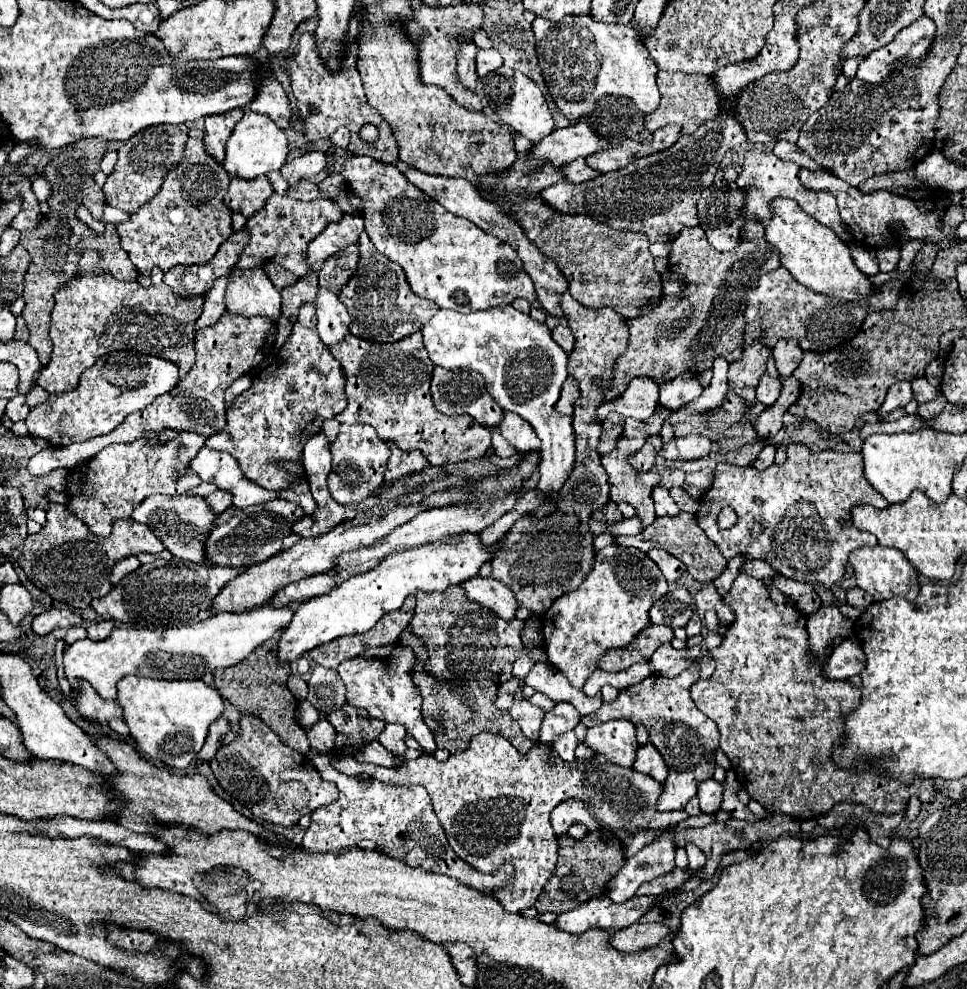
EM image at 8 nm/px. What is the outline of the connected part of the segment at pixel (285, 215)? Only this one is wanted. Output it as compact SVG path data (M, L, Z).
M273 193L265 205L247 219L247 227L251 231L251 241L245 247L245 251L241 253L239 259L239 267L255 267L261 261L275 261L279 265L283 265L287 271L295 273L297 277L307 277L309 273L313 273L313 267L307 263L305 255L307 255L307 243L311 239L315 239L329 223L335 223L343 217L343 211L339 209L339 205L331 199L317 199L317 201L295 201L287 195L277 195Z

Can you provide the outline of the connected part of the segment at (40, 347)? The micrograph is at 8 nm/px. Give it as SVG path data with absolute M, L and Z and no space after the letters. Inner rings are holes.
M83 139L81 143L71 145L65 149L59 157L55 157L47 167L43 177L53 185L53 195L47 201L51 211L43 217L39 223L37 231L27 231L21 235L21 245L29 251L31 255L31 265L25 273L25 311L23 319L29 329L29 345L37 351L39 361L47 365L51 361L51 339L49 339L49 321L51 321L51 311L55 305L55 293L61 291L79 271L79 255L85 249L93 249L101 255L101 269L109 275L113 275L117 281L137 281L139 273L129 263L125 251L121 251L117 233L113 225L105 225L105 233L95 233L89 229L85 223L81 223L75 217L77 207L85 205L93 217L99 221L103 215L105 199L101 187L93 181L93 173L99 169L99 163L103 159L107 141L103 139Z

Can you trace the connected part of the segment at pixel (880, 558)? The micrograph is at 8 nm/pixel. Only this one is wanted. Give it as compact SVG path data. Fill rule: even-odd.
M863 547L853 551L849 557L849 563L855 569L857 585L873 595L877 601L889 599L893 595L905 597L905 599L915 599L919 595L919 571L909 563L909 559L899 551L899 549L887 549L887 547Z

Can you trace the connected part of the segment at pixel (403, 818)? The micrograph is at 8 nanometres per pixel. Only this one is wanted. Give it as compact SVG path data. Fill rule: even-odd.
M329 755L311 757L319 775L327 781L333 781L339 790L339 796L331 805L319 807L311 813L309 829L303 837L303 847L315 853L341 853L349 847L357 847L357 841L371 839L377 843L379 851L391 859L399 859L409 867L423 867L431 873L443 873L459 879L471 889L493 895L493 889L503 887L513 877L513 867L503 865L495 875L485 875L469 867L463 859L451 851L445 833L437 815L433 813L431 799L423 787L405 789L385 785L381 781L361 781L355 777L341 775L329 763Z

